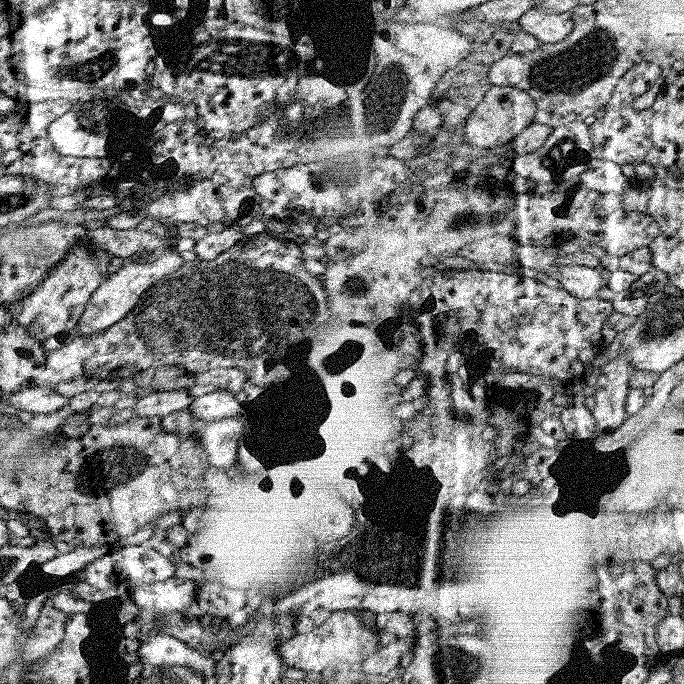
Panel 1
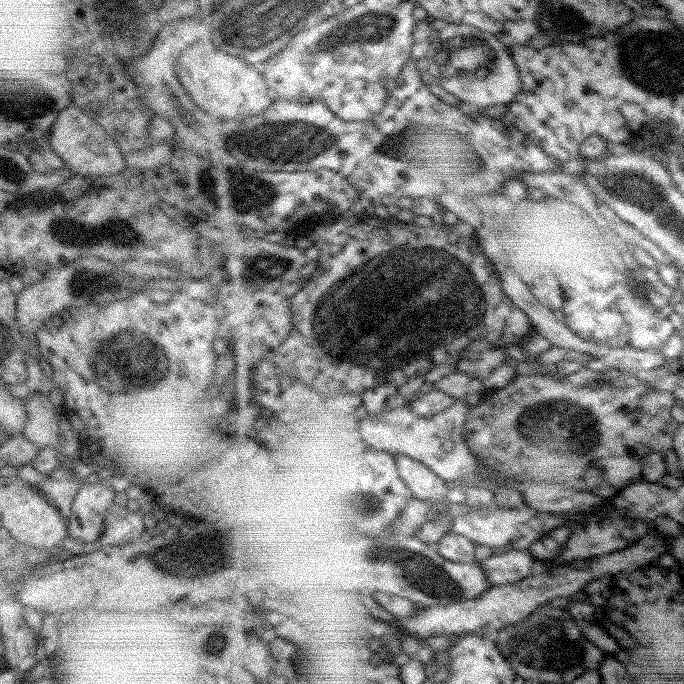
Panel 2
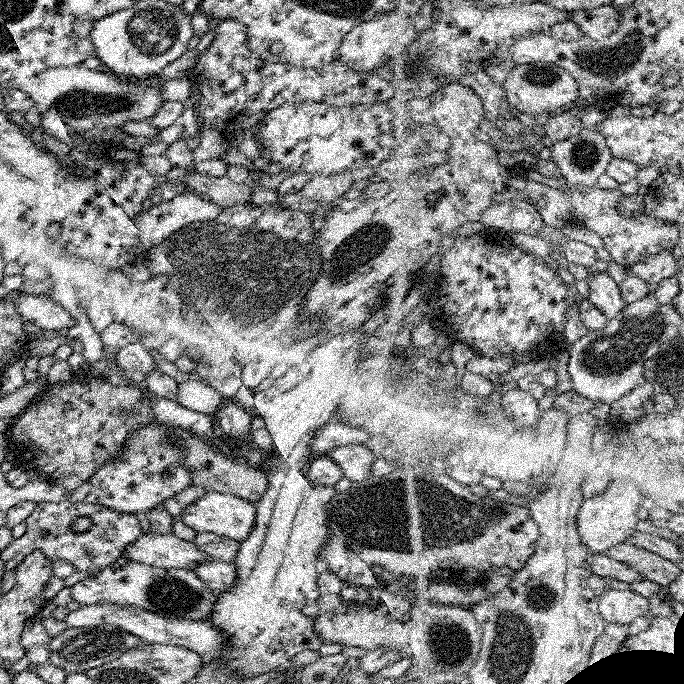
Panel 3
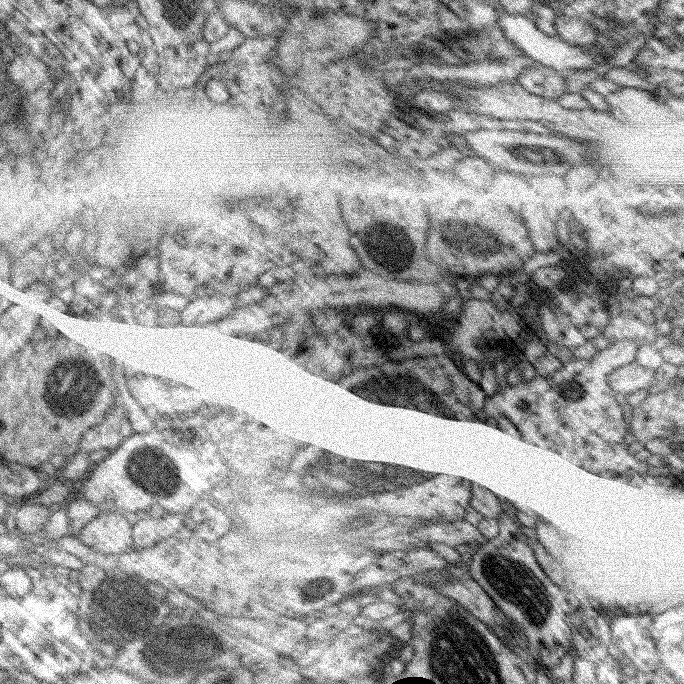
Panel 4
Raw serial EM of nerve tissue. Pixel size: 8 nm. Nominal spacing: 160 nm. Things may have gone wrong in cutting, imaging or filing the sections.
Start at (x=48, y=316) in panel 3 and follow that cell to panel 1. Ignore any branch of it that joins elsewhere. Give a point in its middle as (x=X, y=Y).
(x=40, y=401)

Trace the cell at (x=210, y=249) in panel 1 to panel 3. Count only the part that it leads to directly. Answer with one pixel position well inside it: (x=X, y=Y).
(x=149, y=227)

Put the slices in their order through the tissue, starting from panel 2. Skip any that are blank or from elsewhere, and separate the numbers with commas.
2, 1, 3, 4

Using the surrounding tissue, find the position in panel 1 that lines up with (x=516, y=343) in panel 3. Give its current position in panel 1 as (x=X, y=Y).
(x=552, y=353)

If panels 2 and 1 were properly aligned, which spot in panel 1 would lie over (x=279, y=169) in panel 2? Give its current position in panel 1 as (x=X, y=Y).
(x=310, y=159)

